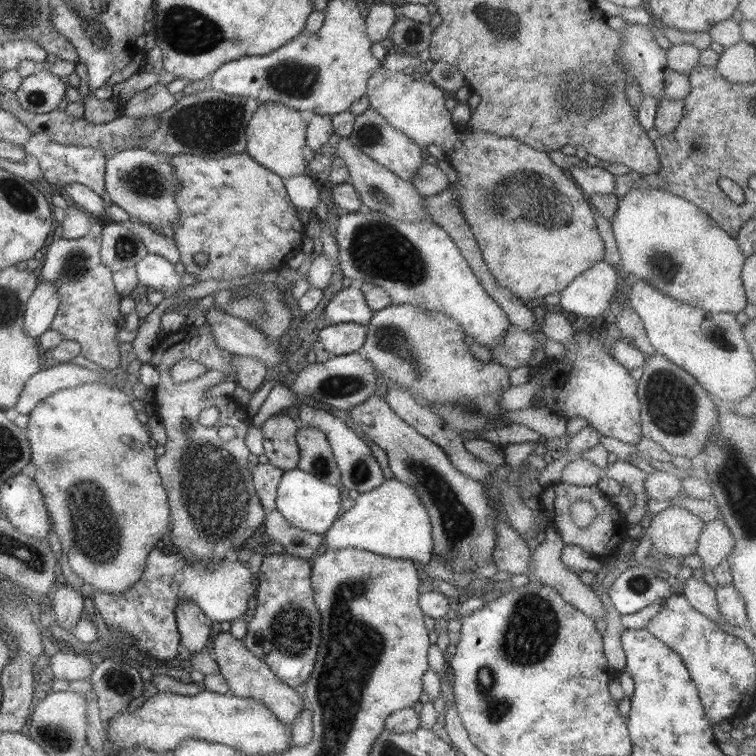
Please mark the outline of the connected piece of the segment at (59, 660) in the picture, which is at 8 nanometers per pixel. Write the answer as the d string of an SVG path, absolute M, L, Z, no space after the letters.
M65 649L57 651L51 656L50 664L48 664L52 677L65 681L90 679L94 668L90 657L89 653L77 655Z

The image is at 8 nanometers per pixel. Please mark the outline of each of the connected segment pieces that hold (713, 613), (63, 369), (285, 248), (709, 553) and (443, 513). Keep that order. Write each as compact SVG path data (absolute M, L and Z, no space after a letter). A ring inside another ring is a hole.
M689 578L683 583L685 586L680 593L687 599L689 606L709 620L719 620L719 611L717 611L716 595L713 588L707 586L701 579Z
M73 363L53 364L51 367L42 366L33 373L33 376L25 380L19 398L13 407L19 414L28 415L33 410L33 406L45 396L57 390L91 384L91 382L105 383L103 377L98 376L94 371Z
M245 151L231 156L221 157L219 159L181 154L179 156L169 157L167 161L169 162L169 165L171 165L171 169L173 169L175 183L177 183L177 190L175 190L177 220L175 220L172 225L172 240L175 243L180 256L178 261L183 264L185 272L192 274L197 280L233 280L233 278L247 276L247 274L253 272L264 272L267 270L279 270L280 268L284 268L287 266L289 259L302 252L301 244L305 238L305 225L297 218L294 206L285 194L286 190L285 187L283 187L282 178L277 176L274 172L271 172L268 168L263 168L260 164L255 163ZM197 252L201 252L201 254L207 256L204 266L195 264L193 258L195 258Z
M720 519L704 523L696 548L702 568L711 570L717 566L721 559L726 559L733 545L735 545L733 535Z
M377 394L361 400L349 411L359 430L382 449L392 478L413 489L425 508L431 523L432 554L437 554L451 573L469 570L474 580L496 575L496 567L491 563L491 550L495 546L494 516L481 489L482 482L470 480L458 472L439 446L421 437Z

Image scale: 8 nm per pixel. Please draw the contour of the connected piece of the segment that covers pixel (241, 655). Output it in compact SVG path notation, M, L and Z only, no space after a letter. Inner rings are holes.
M220 631L213 636L211 641L213 642L215 663L217 663L218 672L227 683L228 694L239 698L259 700L282 726L290 726L303 708L303 700L293 687L281 682L271 672L271 669L261 662L261 659L247 650L243 643L239 639L233 638L228 631Z

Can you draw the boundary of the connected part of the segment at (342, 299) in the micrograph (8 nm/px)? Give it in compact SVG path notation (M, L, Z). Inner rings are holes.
M356 284L343 287L329 300L323 316L328 324L355 323L366 325L372 310L366 305L363 293Z

